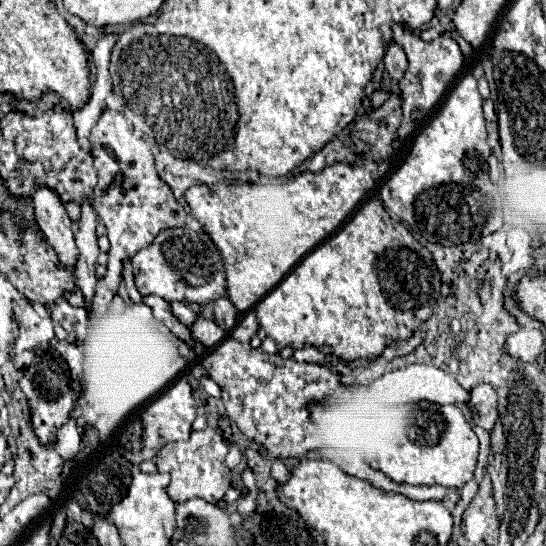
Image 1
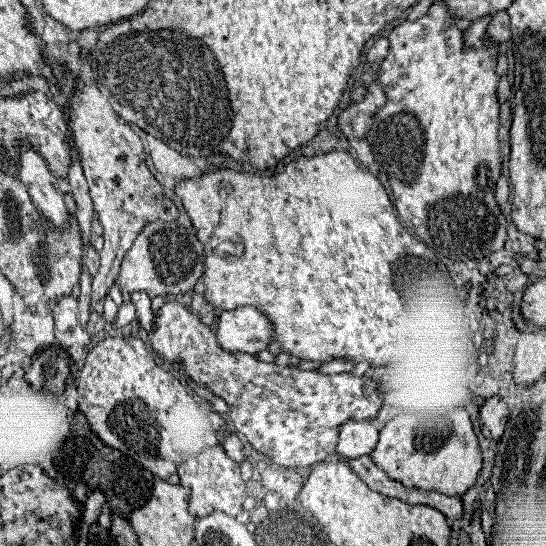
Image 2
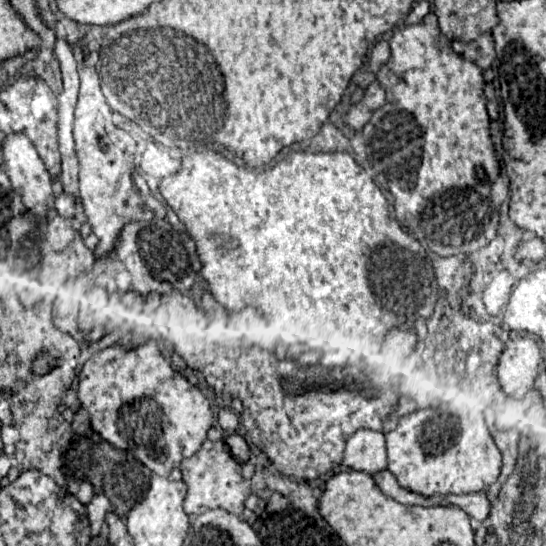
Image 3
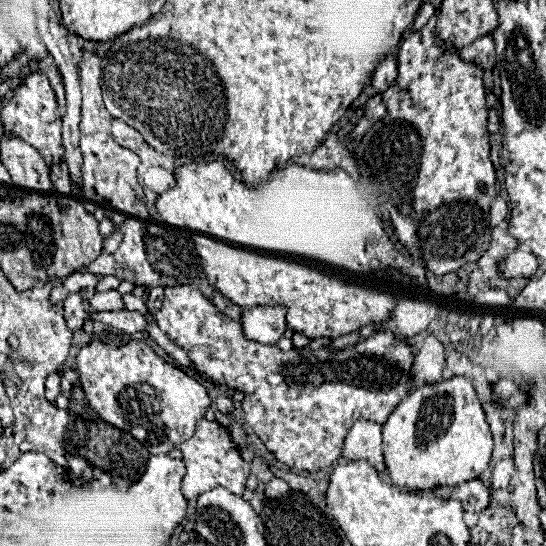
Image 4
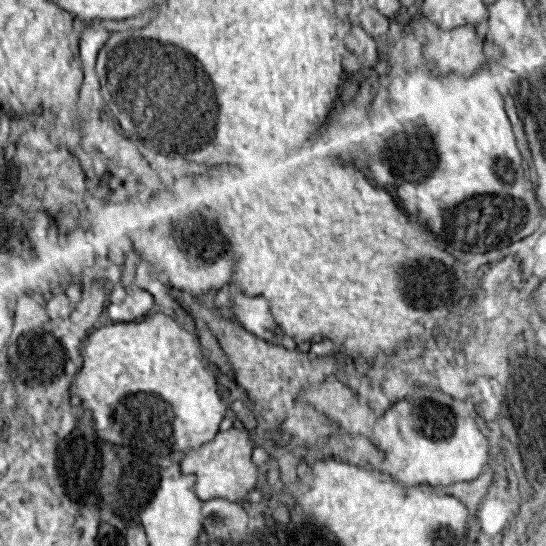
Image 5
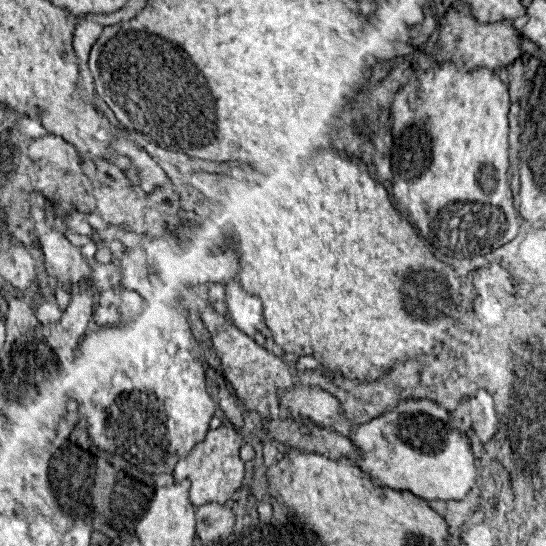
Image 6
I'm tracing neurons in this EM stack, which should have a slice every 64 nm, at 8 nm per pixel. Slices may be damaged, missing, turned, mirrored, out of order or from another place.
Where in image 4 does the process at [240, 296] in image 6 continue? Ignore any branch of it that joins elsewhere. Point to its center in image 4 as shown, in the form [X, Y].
[265, 325]

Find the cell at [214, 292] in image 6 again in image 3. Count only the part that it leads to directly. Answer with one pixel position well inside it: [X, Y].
[216, 314]

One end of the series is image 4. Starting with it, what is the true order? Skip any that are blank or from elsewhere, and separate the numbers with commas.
4, 3, 2, 1, 5, 6

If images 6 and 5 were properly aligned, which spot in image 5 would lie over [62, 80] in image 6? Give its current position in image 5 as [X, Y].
[67, 86]

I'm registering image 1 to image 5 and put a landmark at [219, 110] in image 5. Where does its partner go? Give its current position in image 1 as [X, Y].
[236, 110]

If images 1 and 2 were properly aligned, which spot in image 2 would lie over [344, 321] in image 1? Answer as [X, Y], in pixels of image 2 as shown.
[374, 334]

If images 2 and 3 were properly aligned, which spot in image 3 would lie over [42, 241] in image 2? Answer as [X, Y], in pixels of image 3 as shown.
[28, 247]

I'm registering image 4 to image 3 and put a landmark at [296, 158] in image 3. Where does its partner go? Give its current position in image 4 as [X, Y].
[290, 176]

